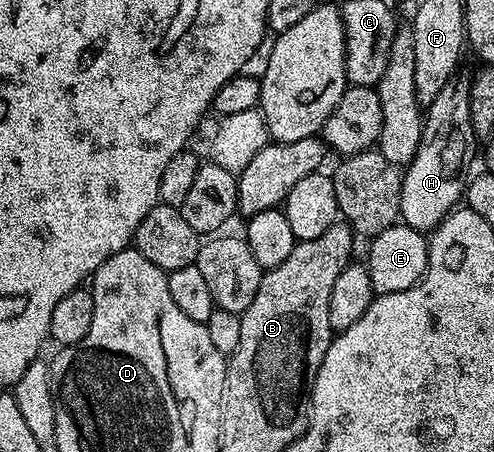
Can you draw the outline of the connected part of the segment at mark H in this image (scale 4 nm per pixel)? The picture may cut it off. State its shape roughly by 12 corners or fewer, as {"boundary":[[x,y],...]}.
{"boundary":[[471,78],[426,107],[402,171],[402,225],[434,231],[472,173]]}

